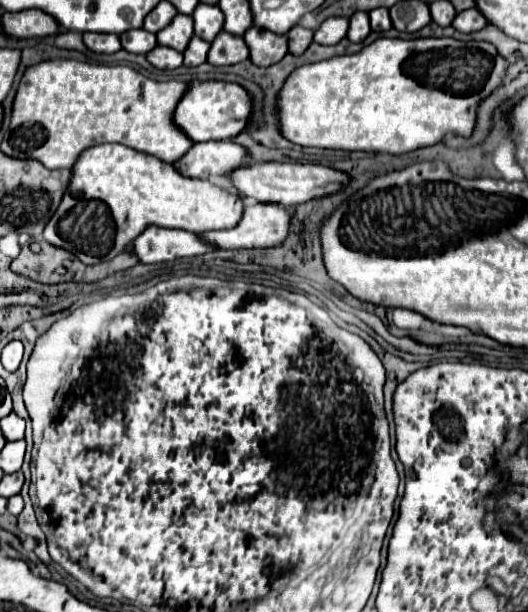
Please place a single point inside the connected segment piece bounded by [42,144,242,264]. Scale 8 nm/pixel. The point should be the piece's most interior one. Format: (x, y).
(133, 190)

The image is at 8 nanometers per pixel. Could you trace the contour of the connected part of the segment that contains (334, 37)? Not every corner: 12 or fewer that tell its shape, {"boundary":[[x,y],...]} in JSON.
{"boundary":[[328,18],[314,34],[322,46],[338,44],[348,32],[348,20]]}

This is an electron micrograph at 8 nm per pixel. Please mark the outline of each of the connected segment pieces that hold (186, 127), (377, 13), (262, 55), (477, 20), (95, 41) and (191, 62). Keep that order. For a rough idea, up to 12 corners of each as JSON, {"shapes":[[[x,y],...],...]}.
{"shapes":[[[188,84],[174,124],[194,142],[232,140],[250,118],[242,86]],[[386,8],[370,12],[374,32],[386,32],[392,28]],[[252,26],[244,34],[256,66],[288,52],[286,36]],[[474,8],[460,12],[452,26],[464,34],[482,30],[488,20]],[[84,34],[84,44],[102,54],[118,52],[116,34]],[[194,36],[184,50],[184,66],[206,62],[210,44]]]}

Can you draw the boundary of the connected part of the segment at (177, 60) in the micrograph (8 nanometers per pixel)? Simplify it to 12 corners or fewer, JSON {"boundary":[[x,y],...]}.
{"boundary":[[156,46],[146,58],[156,68],[178,68],[182,54]]}

